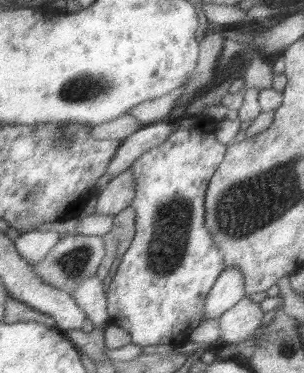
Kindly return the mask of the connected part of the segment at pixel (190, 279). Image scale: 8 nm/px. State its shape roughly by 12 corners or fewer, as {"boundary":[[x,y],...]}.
{"boundary":[[218,122],[132,167],[138,232],[109,290],[141,347],[186,343],[226,265],[205,229]]}

